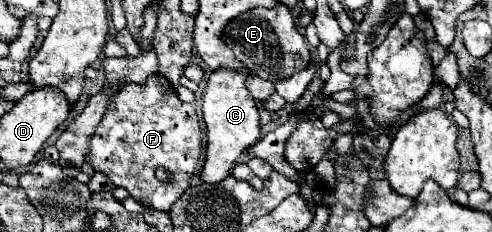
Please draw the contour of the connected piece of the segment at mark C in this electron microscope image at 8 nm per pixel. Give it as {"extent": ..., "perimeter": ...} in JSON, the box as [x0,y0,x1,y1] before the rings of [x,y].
{"extent":[202,68,260,184],"perimeter":[[[218,68],[208,78],[208,88],[204,92],[202,114],[208,128],[208,146],[206,146],[206,164],[202,170],[202,180],[216,184],[230,174],[236,158],[258,142],[260,138],[260,114],[254,98],[246,88],[246,78],[250,76],[248,70],[230,70]]]}

